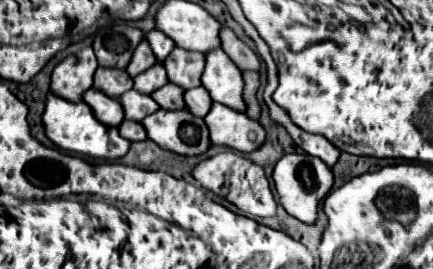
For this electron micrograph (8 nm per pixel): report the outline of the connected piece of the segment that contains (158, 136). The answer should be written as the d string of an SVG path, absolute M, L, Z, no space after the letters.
M187 109L181 111L155 111L141 121L149 139L161 149L177 155L201 155L209 149L211 139L203 119L191 115Z

